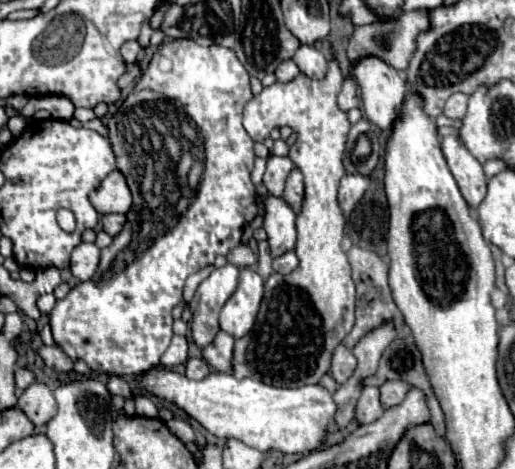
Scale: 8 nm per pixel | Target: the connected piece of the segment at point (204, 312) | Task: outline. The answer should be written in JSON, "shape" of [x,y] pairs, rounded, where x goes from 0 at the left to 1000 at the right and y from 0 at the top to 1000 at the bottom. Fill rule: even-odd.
{"shape":[[[447,559],[431,571],[419,571],[400,597],[388,601],[377,635],[365,648],[373,661],[373,725],[388,746],[400,742],[423,712],[423,670],[443,635],[458,623],[462,601],[466,571]]]}

